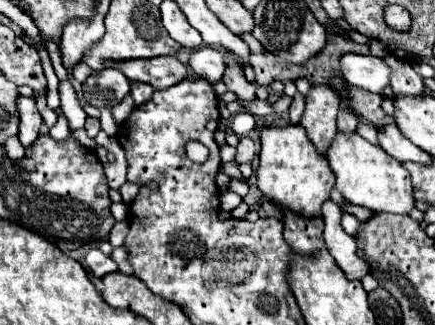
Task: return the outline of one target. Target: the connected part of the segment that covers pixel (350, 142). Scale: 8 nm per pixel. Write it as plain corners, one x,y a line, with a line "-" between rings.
337,132
327,150
327,160
337,178
335,188
351,204
365,206
371,212
409,214
413,210
413,202
415,202
413,186
403,164
391,158
389,154
383,154
383,150
377,144
367,142
357,132
351,132
351,134

